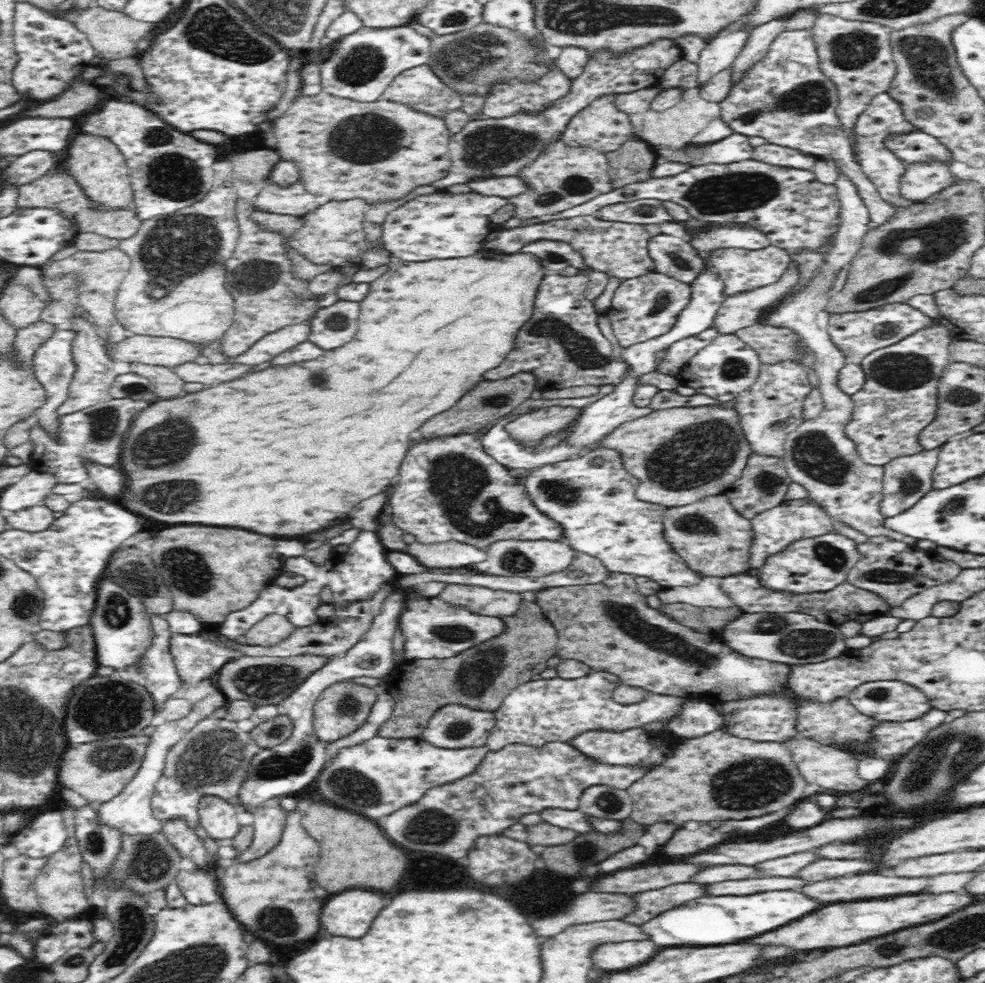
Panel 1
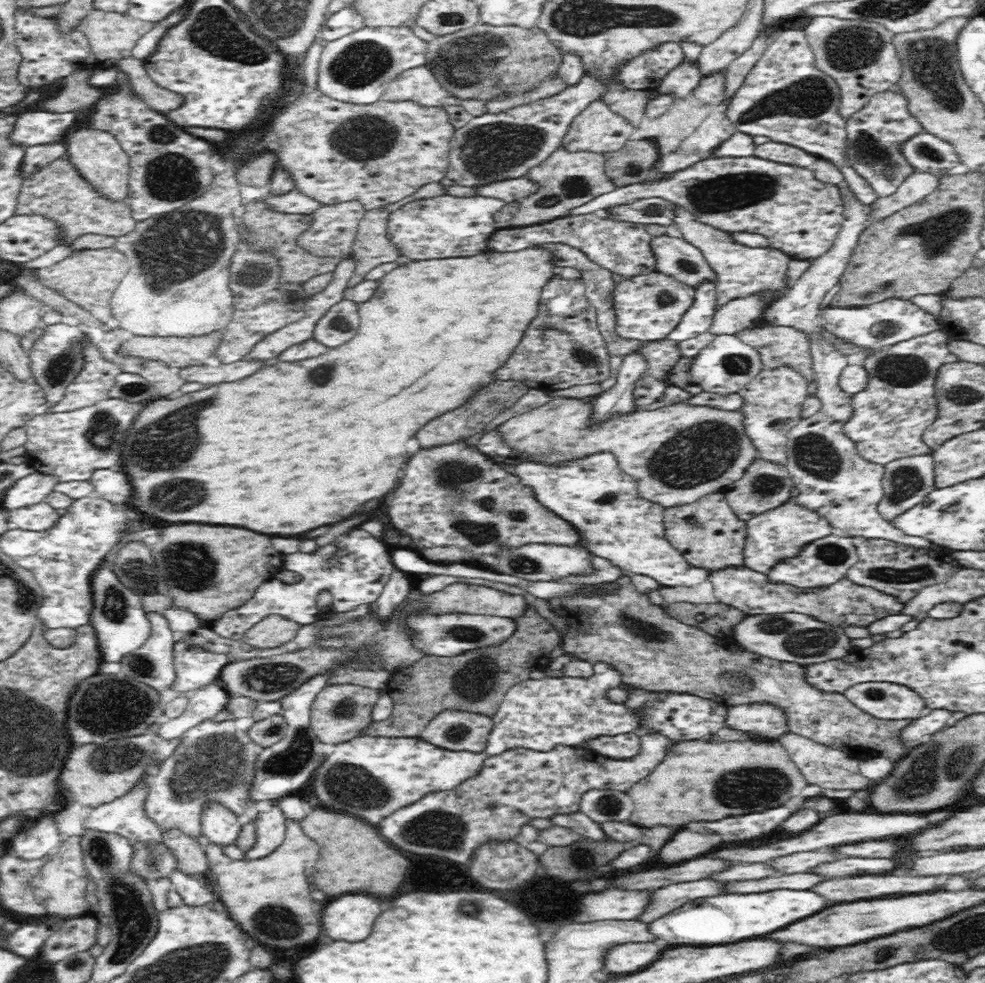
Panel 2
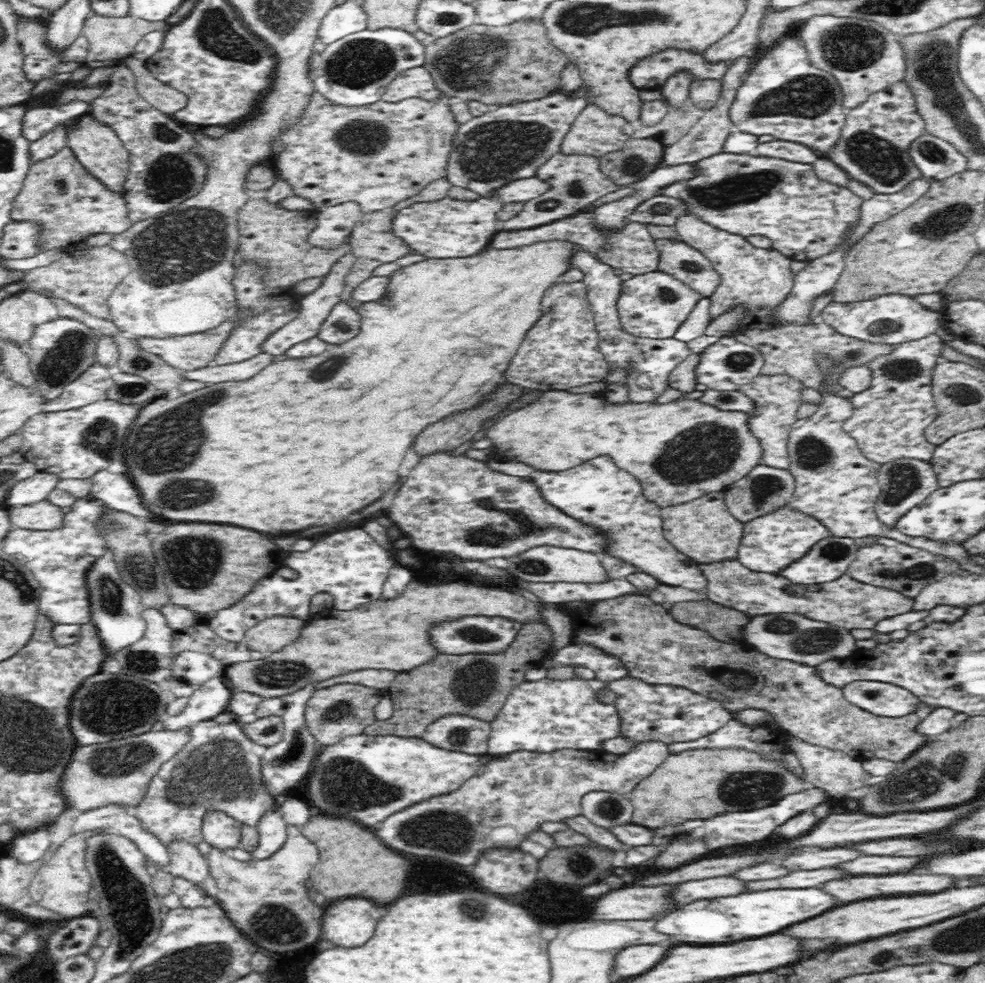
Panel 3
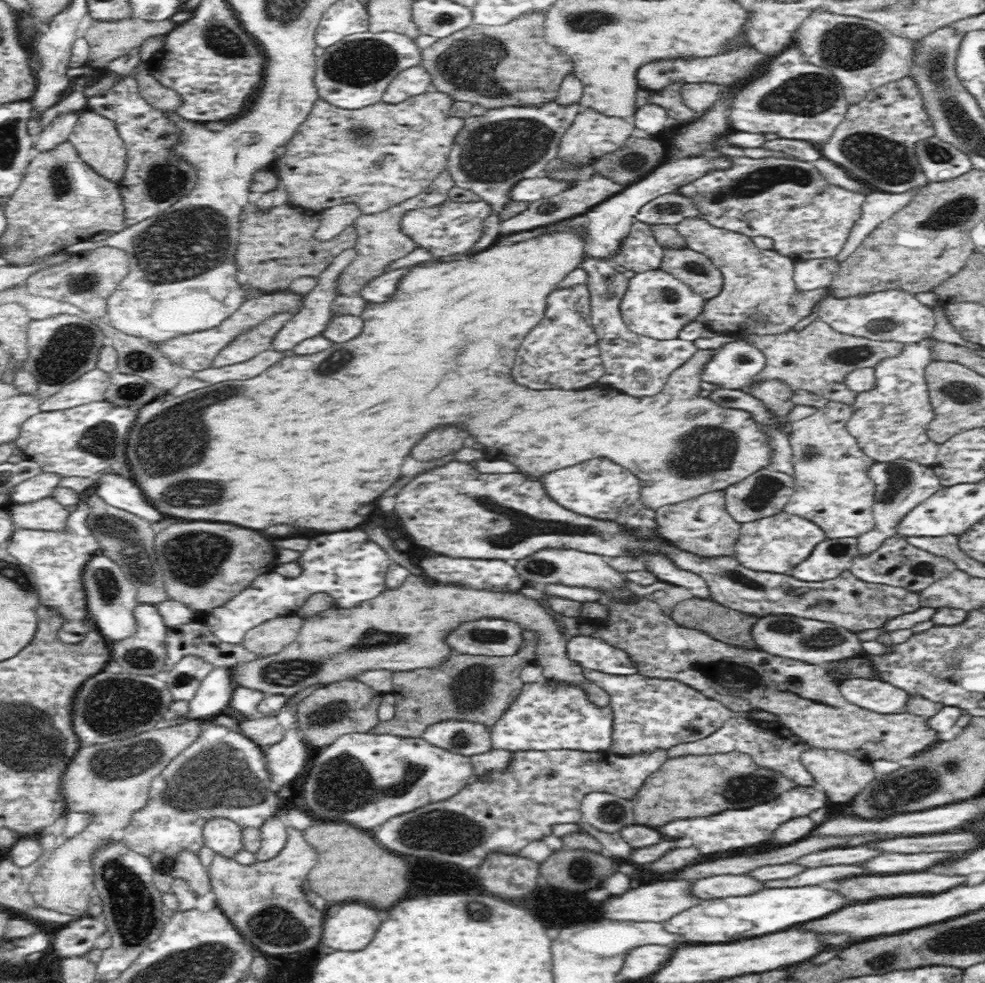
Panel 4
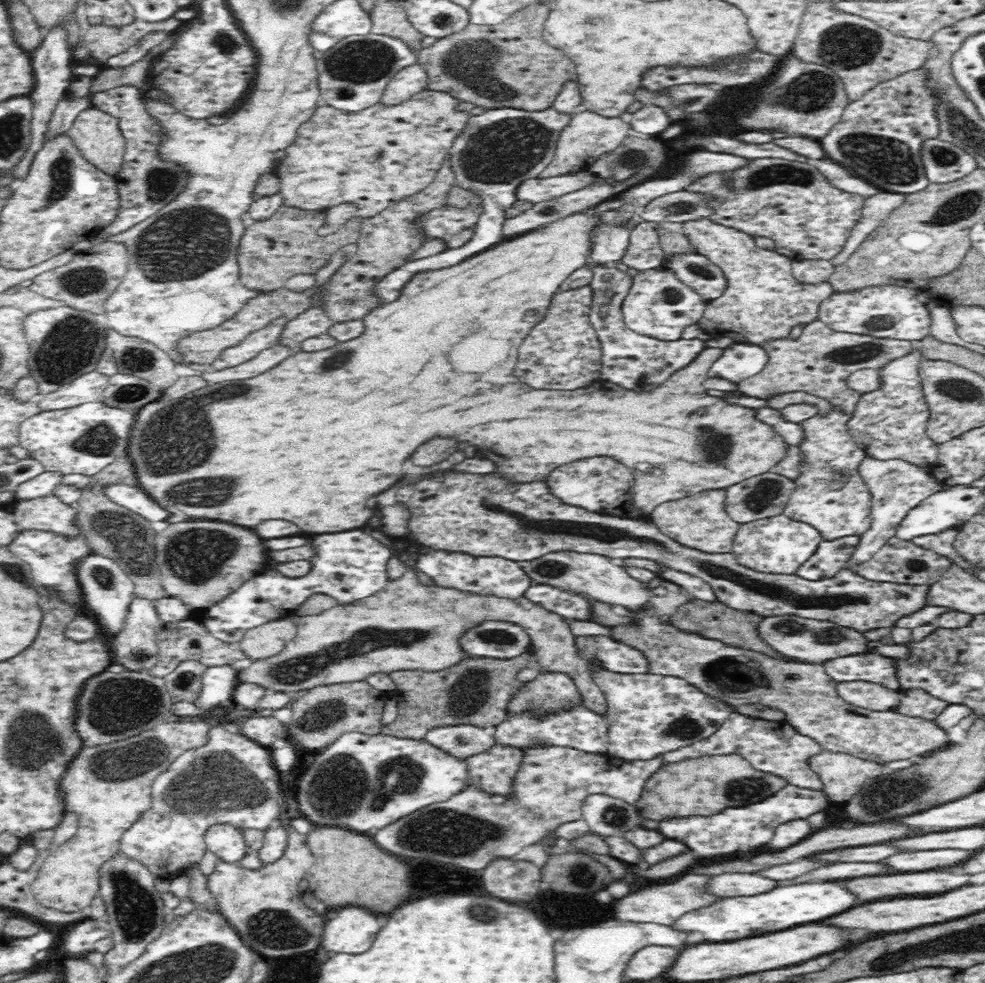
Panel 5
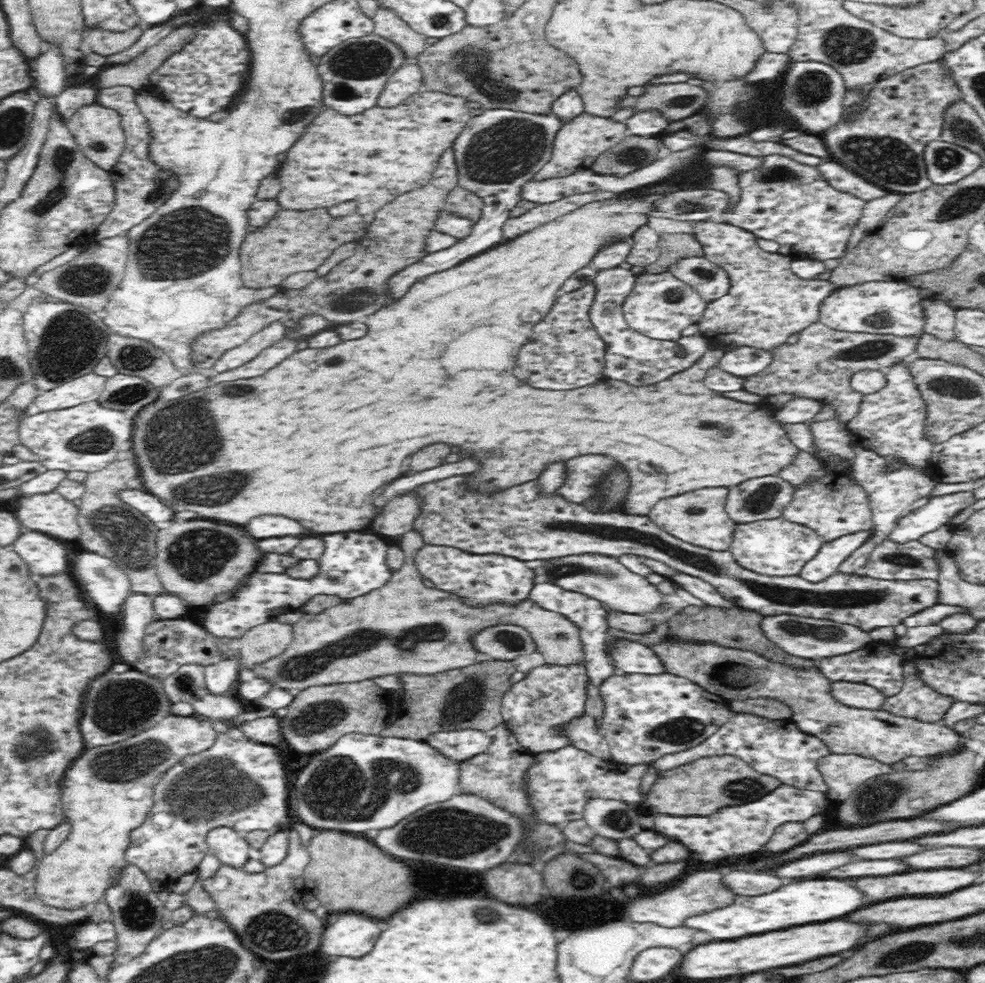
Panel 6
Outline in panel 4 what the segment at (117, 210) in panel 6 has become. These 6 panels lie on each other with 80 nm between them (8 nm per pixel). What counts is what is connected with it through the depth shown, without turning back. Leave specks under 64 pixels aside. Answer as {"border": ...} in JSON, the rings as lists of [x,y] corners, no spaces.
{"border":[[[140,47],[134,48],[126,56],[107,64],[105,72],[112,74],[112,88],[88,99],[87,107],[88,111],[94,111],[98,116],[112,121],[125,142],[128,168],[118,185],[126,207],[126,224],[135,226],[192,194],[199,180],[198,170],[186,158],[180,158],[174,150],[182,142],[182,130],[163,110],[148,105],[136,88],[134,76],[136,63],[140,60],[139,52]]]}

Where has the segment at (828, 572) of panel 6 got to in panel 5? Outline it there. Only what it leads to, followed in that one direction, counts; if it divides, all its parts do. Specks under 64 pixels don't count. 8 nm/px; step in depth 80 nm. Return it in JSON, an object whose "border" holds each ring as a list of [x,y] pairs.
{"border":[[[859,536],[842,537],[836,540],[823,540],[814,554],[796,569],[796,577],[808,581],[833,578],[842,569],[848,569],[848,559],[859,543]]]}

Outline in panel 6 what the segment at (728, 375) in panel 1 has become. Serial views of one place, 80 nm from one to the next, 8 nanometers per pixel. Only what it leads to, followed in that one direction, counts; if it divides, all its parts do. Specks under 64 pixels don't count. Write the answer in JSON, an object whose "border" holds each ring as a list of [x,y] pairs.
{"border":[[[737,346],[725,351],[715,367],[730,376],[745,379],[762,372],[771,360],[770,351],[752,346]]]}

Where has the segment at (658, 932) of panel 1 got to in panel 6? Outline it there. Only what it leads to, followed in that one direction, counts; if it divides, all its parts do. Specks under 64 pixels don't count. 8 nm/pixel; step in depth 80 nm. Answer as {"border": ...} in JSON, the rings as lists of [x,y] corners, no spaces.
{"border":[[[804,880],[790,886],[782,886],[762,896],[738,896],[728,906],[714,908],[704,914],[688,916],[682,922],[682,926],[702,930],[714,940],[734,940],[734,938],[764,934],[770,930],[782,930],[790,926],[834,920],[860,908],[862,904],[864,904],[862,894],[856,892],[856,888],[852,888],[846,880]]]}

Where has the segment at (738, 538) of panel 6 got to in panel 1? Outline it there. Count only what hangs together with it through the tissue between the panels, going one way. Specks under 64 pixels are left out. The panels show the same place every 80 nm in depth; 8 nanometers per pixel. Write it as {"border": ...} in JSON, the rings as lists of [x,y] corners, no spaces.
{"border":[[[803,499],[798,501],[788,501],[766,510],[764,513],[756,515],[750,519],[754,527],[754,542],[750,546],[752,551],[752,569],[759,567],[763,560],[776,551],[781,551],[788,543],[802,540],[803,538],[812,538],[816,535],[827,533],[834,529],[832,527],[834,518],[828,514],[828,511],[815,502]]]}

